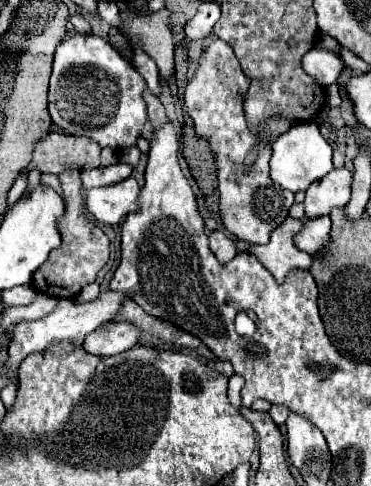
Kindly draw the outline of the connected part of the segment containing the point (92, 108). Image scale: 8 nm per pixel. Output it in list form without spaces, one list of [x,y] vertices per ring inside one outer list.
[[[76,35],[62,45],[58,45],[54,55],[54,69],[50,77],[48,91],[48,111],[52,123],[68,135],[84,135],[94,139],[100,147],[108,147],[112,151],[122,151],[126,147],[134,147],[136,139],[142,135],[142,129],[148,121],[146,101],[142,97],[146,89],[144,77],[134,69],[134,65],[118,55],[118,51],[102,37],[96,35]]]

